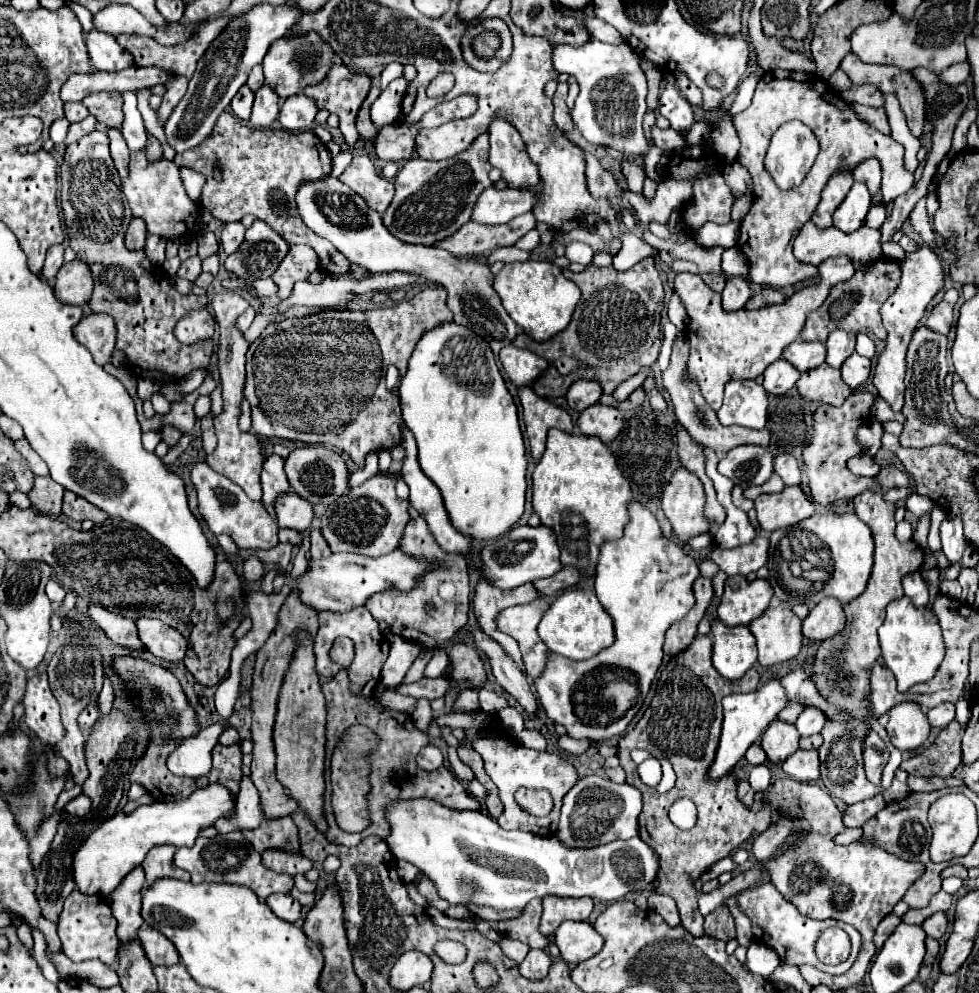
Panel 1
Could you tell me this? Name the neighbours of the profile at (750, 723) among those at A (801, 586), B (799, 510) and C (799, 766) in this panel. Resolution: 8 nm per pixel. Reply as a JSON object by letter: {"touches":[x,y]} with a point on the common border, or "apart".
{"A":"apart","B":"apart","C":"apart"}

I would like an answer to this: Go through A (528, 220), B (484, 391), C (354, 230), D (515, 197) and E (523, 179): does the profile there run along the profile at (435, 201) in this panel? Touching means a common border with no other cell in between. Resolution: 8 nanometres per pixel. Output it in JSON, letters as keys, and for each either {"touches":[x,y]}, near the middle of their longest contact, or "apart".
{"A":{"touches":[451,234]},"B":"apart","C":{"touches":[399,238]},"D":{"touches":[477,199]},"E":{"touches":[488,151]}}

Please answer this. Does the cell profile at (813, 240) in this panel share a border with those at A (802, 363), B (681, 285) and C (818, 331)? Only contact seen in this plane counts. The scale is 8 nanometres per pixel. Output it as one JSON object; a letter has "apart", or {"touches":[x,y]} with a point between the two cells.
{"A":"apart","B":{"touches":[840,257]},"C":{"touches":[871,265]}}

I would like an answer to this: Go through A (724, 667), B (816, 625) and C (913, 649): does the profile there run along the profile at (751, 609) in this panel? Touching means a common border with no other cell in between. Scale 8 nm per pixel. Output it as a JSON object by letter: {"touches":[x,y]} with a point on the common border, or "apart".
{"A":{"touches":[730,626]},"B":"apart","C":"apart"}

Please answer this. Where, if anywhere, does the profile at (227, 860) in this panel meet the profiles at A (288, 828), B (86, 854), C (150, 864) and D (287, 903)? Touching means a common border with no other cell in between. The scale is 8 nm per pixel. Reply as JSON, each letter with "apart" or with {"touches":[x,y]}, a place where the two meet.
{"A":{"touches":[250,842]},"B":{"touches":[188,846]},"C":{"touches":[179,867]},"D":{"touches":[276,892]}}

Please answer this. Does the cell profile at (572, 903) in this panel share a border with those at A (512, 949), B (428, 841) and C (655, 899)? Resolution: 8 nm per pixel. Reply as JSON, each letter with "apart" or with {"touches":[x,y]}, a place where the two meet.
{"A":"apart","B":{"touches":[568,896]},"C":"apart"}

